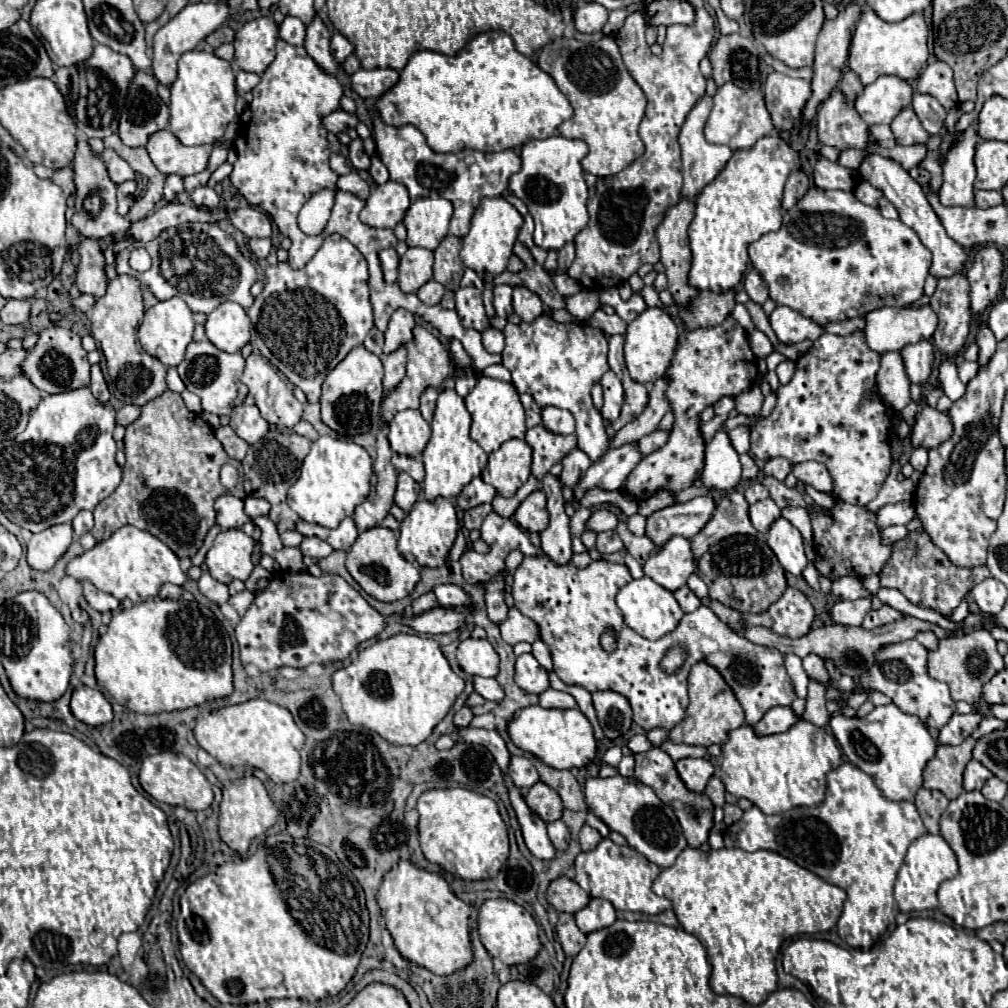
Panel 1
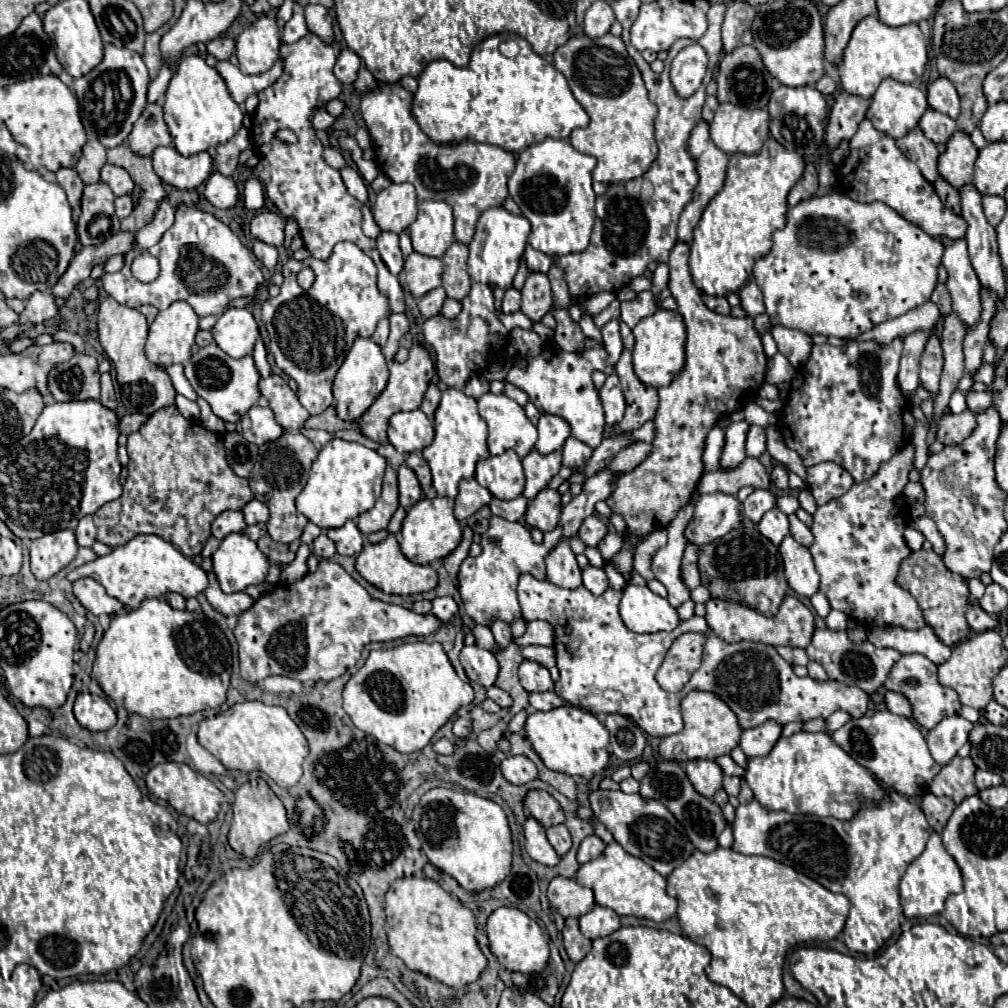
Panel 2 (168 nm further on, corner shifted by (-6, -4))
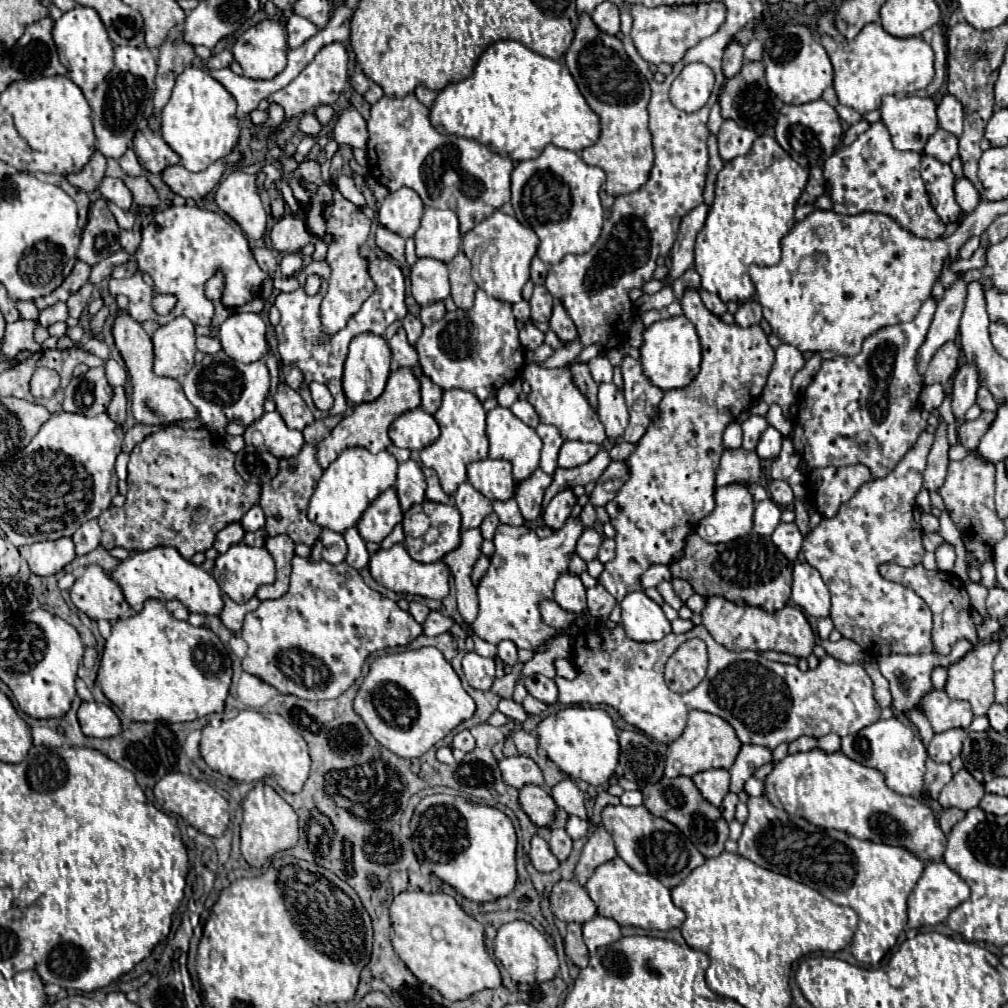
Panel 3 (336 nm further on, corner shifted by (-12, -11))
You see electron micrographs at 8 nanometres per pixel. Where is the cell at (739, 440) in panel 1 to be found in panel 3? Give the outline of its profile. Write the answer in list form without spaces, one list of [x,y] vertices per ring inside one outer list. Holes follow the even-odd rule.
[[[768,427],[766,433],[762,433],[762,437],[758,441],[756,453],[762,459],[774,459],[780,453],[780,447],[782,447],[782,433],[774,427]]]

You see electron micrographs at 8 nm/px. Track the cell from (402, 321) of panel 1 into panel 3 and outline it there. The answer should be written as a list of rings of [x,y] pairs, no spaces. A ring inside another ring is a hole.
[[[400,327],[396,335],[388,341],[392,353],[391,371],[400,369],[400,367],[416,367],[418,365],[418,353],[416,349],[408,343],[406,331]]]

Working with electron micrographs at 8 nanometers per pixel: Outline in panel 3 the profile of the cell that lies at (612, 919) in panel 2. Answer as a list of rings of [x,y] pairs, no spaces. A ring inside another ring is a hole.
[[[600,915],[586,921],[582,925],[582,933],[584,933],[584,943],[590,951],[596,951],[598,947],[610,945],[622,937],[620,925],[614,919],[600,917]]]

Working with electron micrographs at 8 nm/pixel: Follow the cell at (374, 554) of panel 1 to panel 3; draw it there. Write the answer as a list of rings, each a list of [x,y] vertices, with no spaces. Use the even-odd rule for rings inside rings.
[[[396,543],[390,549],[380,549],[376,555],[372,555],[368,569],[380,585],[384,585],[396,593],[420,595],[420,597],[428,597],[428,599],[444,599],[448,595],[448,581],[450,581],[448,565],[444,561],[418,563],[408,555],[408,551],[404,549],[402,543]]]

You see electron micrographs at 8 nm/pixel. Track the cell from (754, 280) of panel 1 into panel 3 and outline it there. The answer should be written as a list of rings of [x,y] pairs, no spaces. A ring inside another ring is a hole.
[[[746,301],[740,305],[740,309],[734,313],[734,323],[740,327],[750,327],[754,323],[760,323],[762,319],[762,307],[756,301]]]

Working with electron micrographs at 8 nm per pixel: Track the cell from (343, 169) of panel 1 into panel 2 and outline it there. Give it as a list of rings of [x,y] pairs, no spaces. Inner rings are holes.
[[[326,148],[326,150],[324,150],[324,158],[326,158],[326,162],[328,162],[332,168],[336,168],[336,170],[342,170],[342,168],[346,166],[346,162],[344,162],[344,158],[342,158],[340,150]]]

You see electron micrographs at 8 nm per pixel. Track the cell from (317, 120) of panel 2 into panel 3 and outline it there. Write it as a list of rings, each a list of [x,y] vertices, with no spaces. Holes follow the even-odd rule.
[[[308,111],[308,113],[304,113],[300,119],[298,119],[298,131],[302,131],[302,133],[306,133],[306,135],[318,135],[320,131],[322,131],[322,125],[318,125],[318,121],[316,121],[316,117],[314,117],[314,113],[312,111]]]

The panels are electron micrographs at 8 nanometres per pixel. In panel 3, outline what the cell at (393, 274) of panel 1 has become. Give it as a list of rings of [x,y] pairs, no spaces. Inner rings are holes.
[[[378,225],[378,229],[376,229],[376,245],[382,251],[386,251],[392,259],[396,259],[400,263],[404,261],[404,239],[400,235],[388,231],[382,225]]]

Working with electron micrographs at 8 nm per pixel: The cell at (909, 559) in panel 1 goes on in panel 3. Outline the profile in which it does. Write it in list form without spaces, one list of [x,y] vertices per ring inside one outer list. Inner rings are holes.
[[[884,563],[880,567],[880,575],[888,581],[896,581],[908,589],[912,589],[916,595],[920,595],[926,605],[930,607],[934,615],[934,627],[932,627],[932,643],[934,651],[940,655],[948,655],[954,647],[956,641],[960,639],[970,639],[976,643],[976,625],[972,621],[972,607],[970,607],[970,597],[962,585],[962,581],[954,573],[944,573],[944,571],[928,571],[924,565],[914,565],[914,567],[900,567],[894,563]]]

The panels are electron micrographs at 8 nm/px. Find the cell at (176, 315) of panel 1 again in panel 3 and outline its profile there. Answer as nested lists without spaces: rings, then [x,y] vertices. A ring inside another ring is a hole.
[[[176,317],[168,325],[158,327],[152,335],[154,371],[158,377],[178,379],[194,367],[194,323],[186,317]]]

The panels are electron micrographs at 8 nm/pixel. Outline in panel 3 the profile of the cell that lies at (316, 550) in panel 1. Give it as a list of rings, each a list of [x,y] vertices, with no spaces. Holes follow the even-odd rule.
[[[322,529],[320,541],[324,543],[322,559],[326,559],[330,563],[342,563],[346,559],[346,541],[344,541],[342,533],[336,533],[336,531],[330,531],[330,529]]]

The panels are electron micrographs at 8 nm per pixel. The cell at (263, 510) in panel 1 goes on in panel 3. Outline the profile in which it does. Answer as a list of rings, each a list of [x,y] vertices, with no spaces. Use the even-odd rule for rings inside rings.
[[[254,505],[242,519],[240,519],[240,525],[244,527],[244,531],[258,531],[258,529],[262,529],[264,527],[264,523],[266,523],[266,519],[264,519],[264,513],[262,513],[262,507],[260,505]]]

